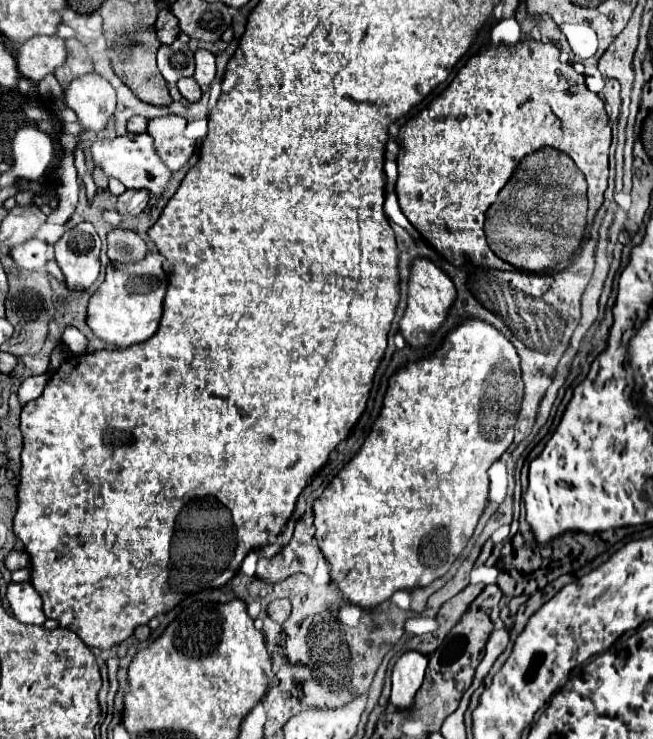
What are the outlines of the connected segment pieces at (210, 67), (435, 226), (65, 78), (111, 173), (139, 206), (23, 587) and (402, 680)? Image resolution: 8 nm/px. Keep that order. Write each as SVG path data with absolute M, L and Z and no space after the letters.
M199 49L195 53L195 63L197 63L197 69L195 69L195 81L205 87L209 85L213 79L215 79L215 55L207 49Z
M527 39L513 47L497 45L481 49L481 53L469 59L453 83L437 99L433 99L427 109L399 129L397 143L399 179L395 191L399 197L399 207L409 223L421 233L421 237L453 265L471 261L481 267L493 267L501 271L515 269L489 249L483 233L485 211L495 203L497 193L511 179L521 159L537 149L555 147L569 155L577 169L581 169L589 185L589 225L593 223L607 189L607 159L611 145L609 117L601 97L585 87L585 77L575 73L571 63L559 63L559 49L553 43Z
M67 39L67 61L57 67L55 71L55 77L57 81L61 83L61 87L65 89L73 79L81 77L81 75L87 75L93 71L93 61L85 49L85 45L77 39Z
M127 133L123 137L115 139L97 139L93 141L89 149L89 157L95 167L99 167L105 177L119 179L127 189L147 189L151 195L163 195L163 191L169 185L171 171L165 167L165 163L159 159L153 139L147 133Z
M125 191L119 197L117 207L119 207L119 213L139 215L147 207L147 201L149 201L149 193L147 191Z
M29 581L25 583L11 583L7 587L7 599L13 615L25 625L43 625L45 613L41 607L41 597L33 589Z
M407 651L393 667L393 689L391 689L391 707L395 709L411 709L415 693L423 683L427 667L427 655L417 651Z

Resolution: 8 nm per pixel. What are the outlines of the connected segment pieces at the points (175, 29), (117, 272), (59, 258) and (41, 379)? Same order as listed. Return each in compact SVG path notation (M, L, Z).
M165 7L165 9L159 11L157 35L161 37L161 43L171 43L179 35L179 19L173 15L173 11L169 7Z
M149 251L145 259L137 263L111 261L107 265L107 275L103 285L89 299L87 325L99 339L119 349L147 341L149 337L155 335L159 327L165 291L167 291L167 275L163 271L163 257L159 255L159 251Z
M79 223L55 243L55 261L71 291L89 289L99 275L99 235L91 223Z
M47 373L25 379L25 381L21 383L21 387L19 387L19 401L21 401L21 405L25 405L27 401L37 399L37 397L43 393L47 381L49 381L49 375L47 375Z

